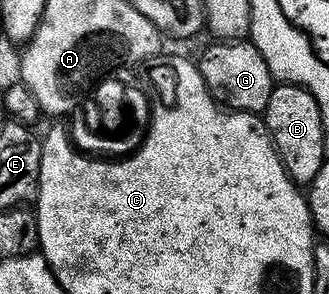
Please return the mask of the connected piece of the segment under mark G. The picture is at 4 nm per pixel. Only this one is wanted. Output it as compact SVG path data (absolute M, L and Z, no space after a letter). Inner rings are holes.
M214 42L211 45L203 50L202 60L197 61L210 95L219 104L236 112L265 113L276 81L258 47L253 42Z

